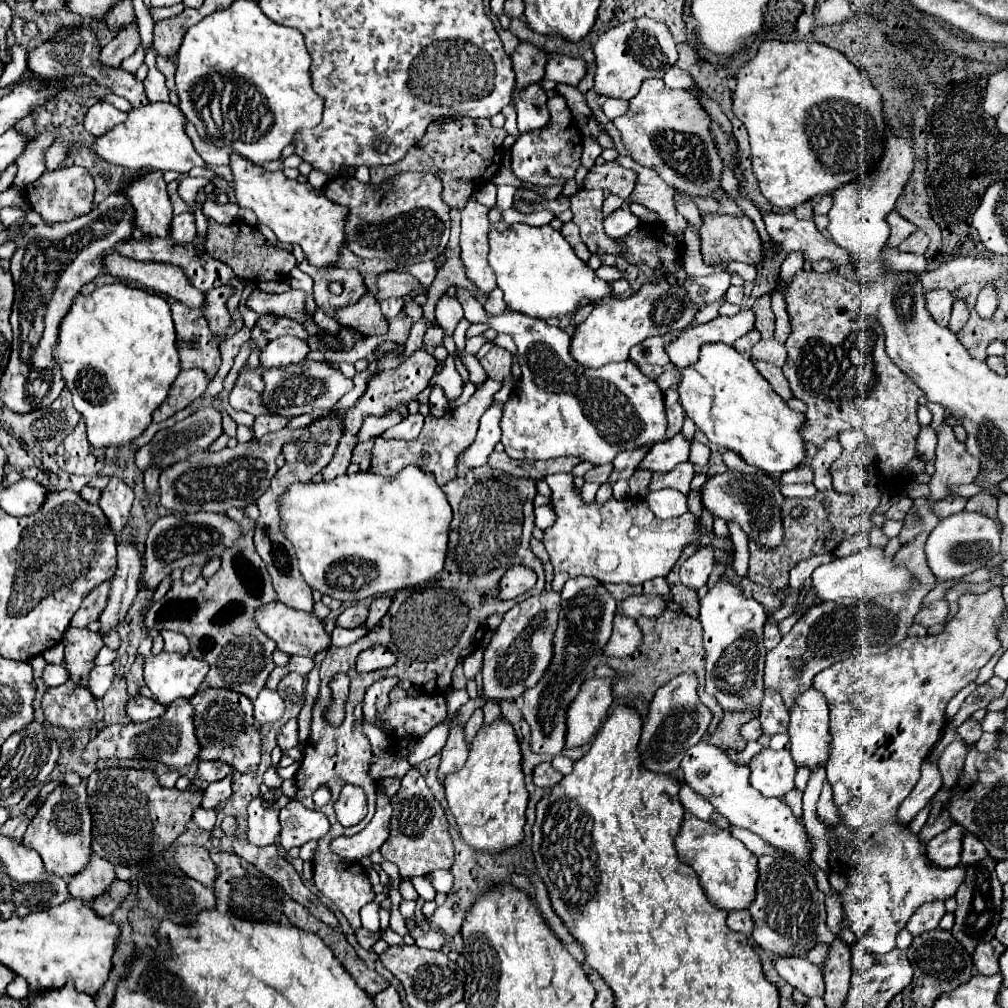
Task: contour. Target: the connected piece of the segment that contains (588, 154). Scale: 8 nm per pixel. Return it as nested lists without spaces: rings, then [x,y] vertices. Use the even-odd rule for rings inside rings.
[[[584,136],[582,138],[582,146],[584,146],[584,154],[582,154],[582,164],[586,168],[592,168],[596,158],[602,154],[602,146],[596,142],[596,138],[588,138]]]

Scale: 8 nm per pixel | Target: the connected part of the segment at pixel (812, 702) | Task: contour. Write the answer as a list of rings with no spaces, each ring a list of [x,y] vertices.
[[[808,688],[802,694],[796,696],[792,708],[788,710],[790,714],[790,724],[788,724],[788,734],[790,734],[790,752],[796,764],[808,766],[814,770],[818,764],[826,764],[828,760],[828,704],[822,692],[816,688]]]

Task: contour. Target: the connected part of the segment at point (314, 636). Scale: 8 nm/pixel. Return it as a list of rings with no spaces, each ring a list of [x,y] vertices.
[[[274,602],[268,606],[262,606],[256,612],[256,624],[258,628],[276,642],[278,650],[286,652],[288,656],[308,656],[314,658],[318,652],[328,650],[330,648],[330,634],[324,630],[324,622],[322,618],[308,614],[308,612],[300,612],[300,610],[288,610],[284,604]]]

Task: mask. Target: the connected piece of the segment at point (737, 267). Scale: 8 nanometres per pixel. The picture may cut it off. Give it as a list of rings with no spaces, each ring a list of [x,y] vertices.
[[[731,262],[727,270],[730,274],[740,274],[745,281],[750,282],[754,281],[757,273],[757,267],[755,265],[747,265],[742,262]]]

